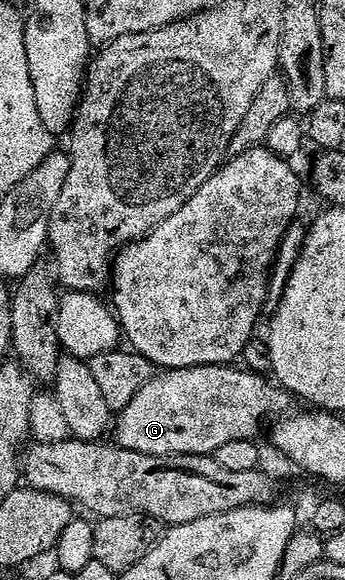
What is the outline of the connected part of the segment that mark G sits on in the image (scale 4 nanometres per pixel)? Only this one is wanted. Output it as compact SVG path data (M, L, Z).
M216 365L214 367L186 367L185 369L173 369L172 371L163 369L158 373L152 374L151 380L143 386L141 393L137 393L137 397L133 397L133 401L129 401L129 405L125 405L125 409L118 412L117 418L113 423L114 442L120 447L136 451L137 453L145 453L146 455L156 455L157 457L165 457L166 455L210 455L214 456L217 449L221 449L221 445L229 445L229 441L245 441L246 439L255 439L258 431L262 429L263 422L266 419L274 420L276 417L283 417L292 410L293 396L291 392L284 391L278 382L272 381L270 378L257 375L254 371L240 369L235 365Z

